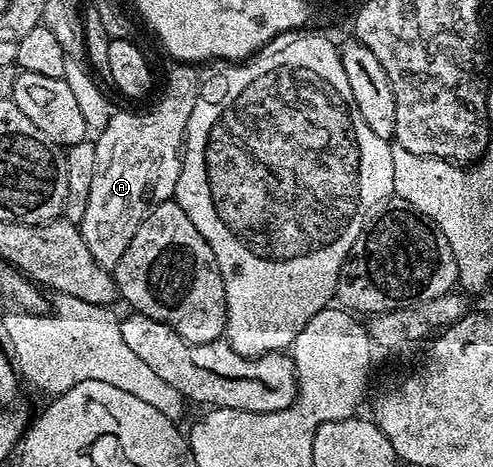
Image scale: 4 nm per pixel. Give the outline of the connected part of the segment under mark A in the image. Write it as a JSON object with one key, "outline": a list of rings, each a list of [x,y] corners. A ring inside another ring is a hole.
{"outline":[[[173,64],[165,82],[165,91],[161,94],[161,103],[154,110],[145,110],[142,114],[132,114],[129,110],[110,113],[109,123],[96,135],[95,176],[91,176],[91,196],[87,196],[87,212],[83,212],[79,225],[87,252],[91,252],[100,266],[117,266],[119,256],[127,252],[127,244],[131,244],[131,236],[135,236],[139,224],[149,213],[151,203],[168,202],[176,195],[187,120],[195,108],[198,81],[198,71],[192,65]]]}

